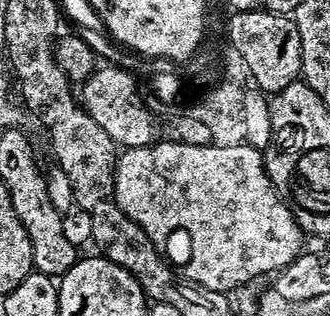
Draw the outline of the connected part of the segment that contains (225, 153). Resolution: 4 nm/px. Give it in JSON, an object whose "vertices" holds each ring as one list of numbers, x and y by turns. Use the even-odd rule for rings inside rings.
{"vertices":[[154,141,148,147,124,148,117,156,113,199,119,205,119,209,123,209,126,217,131,221,135,221,135,225,139,225,139,229,143,229,143,233,147,233,147,237,158,245,164,244,163,241,168,235,173,235,176,231,185,231,186,237,189,238,189,260,185,263,183,274,185,278,191,280,192,283,199,284,203,289,228,293,234,291,237,287,245,287,249,285,252,279,257,279,260,275,270,274,269,276,272,276,274,273,281,272,293,259,302,254,303,251,303,232,301,227,289,211,289,204,277,194,276,187,269,180,269,175,265,171,265,161,262,152,254,147,250,147,244,141,229,143,226,147,217,147,213,143,191,145,176,141,169,141,169,143]]}

